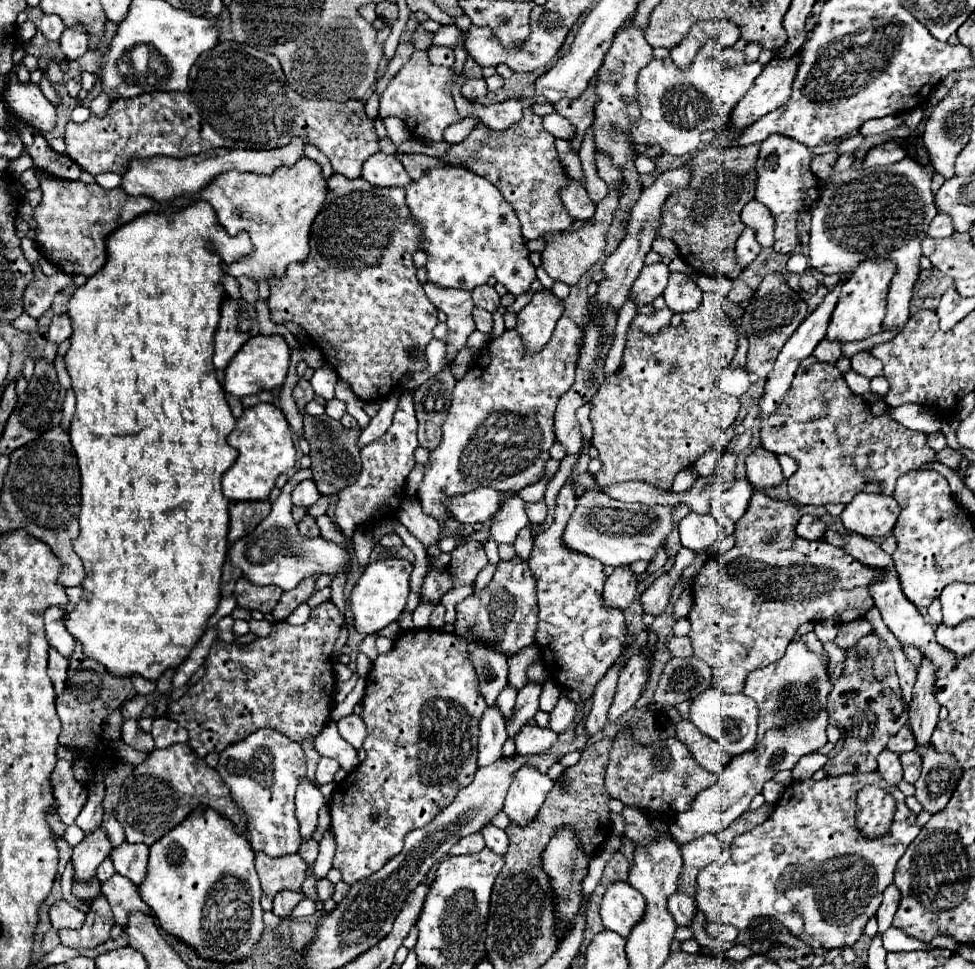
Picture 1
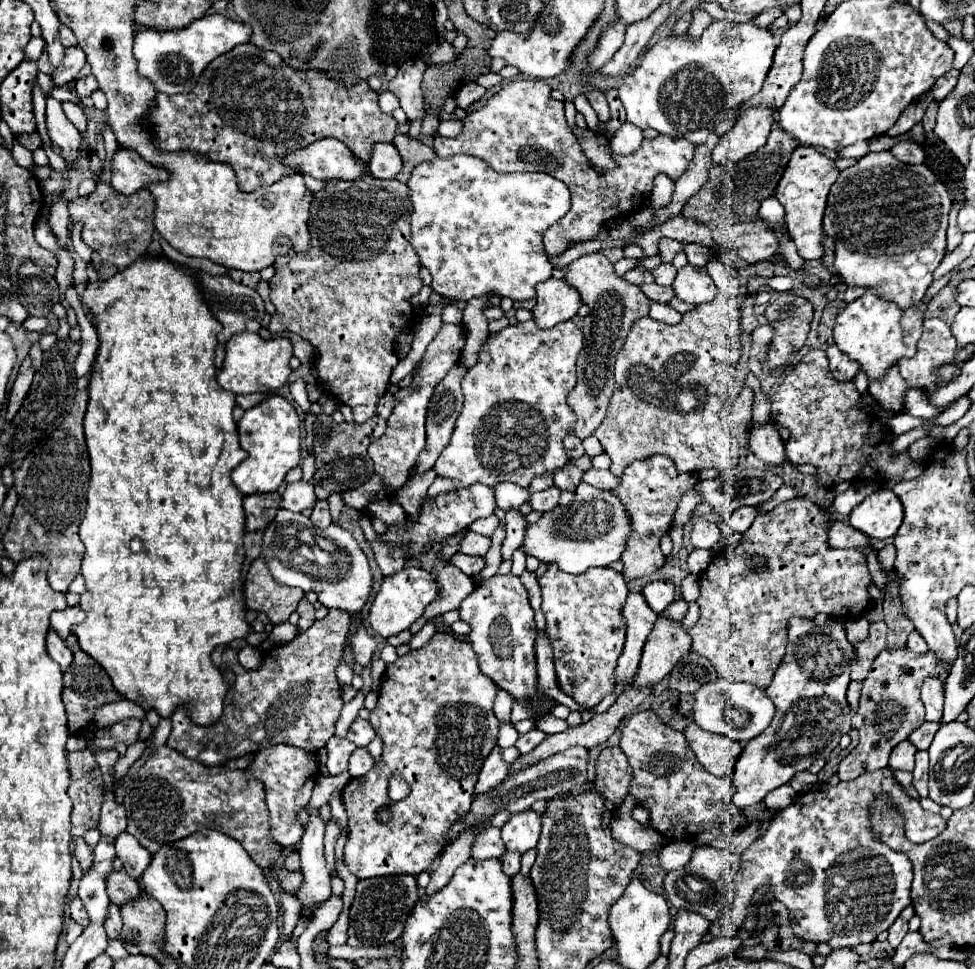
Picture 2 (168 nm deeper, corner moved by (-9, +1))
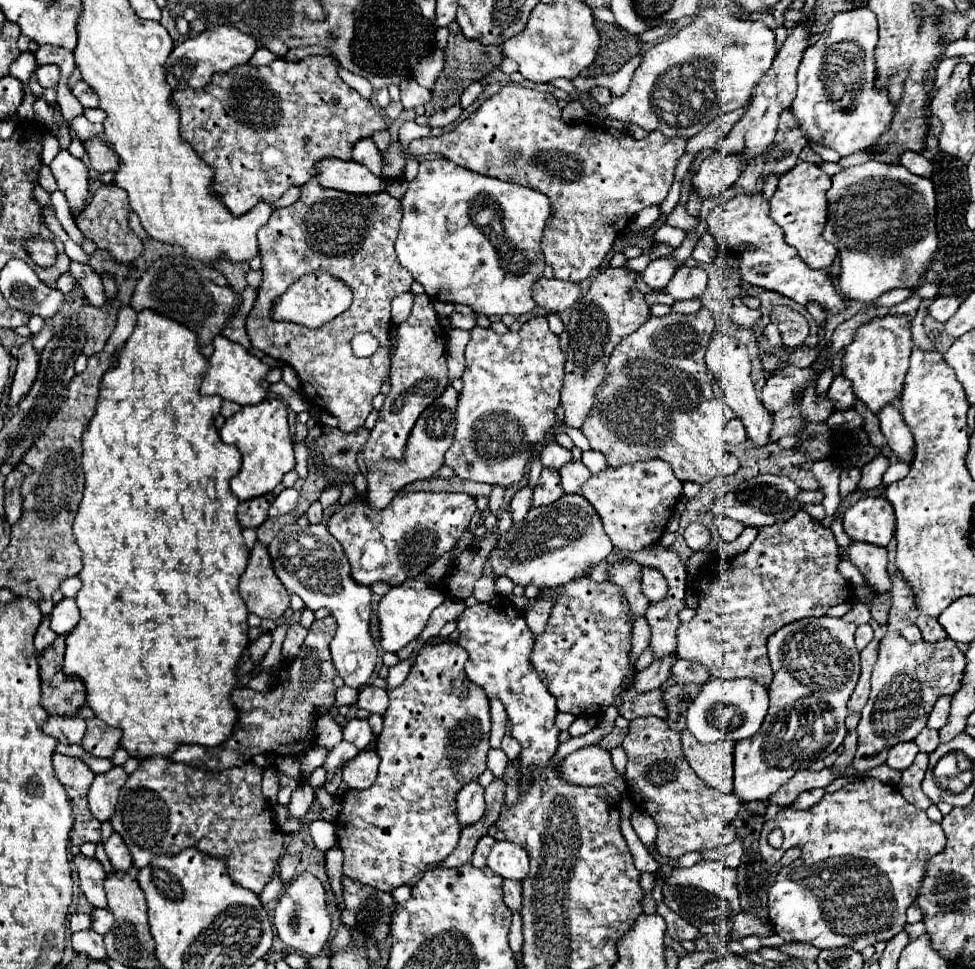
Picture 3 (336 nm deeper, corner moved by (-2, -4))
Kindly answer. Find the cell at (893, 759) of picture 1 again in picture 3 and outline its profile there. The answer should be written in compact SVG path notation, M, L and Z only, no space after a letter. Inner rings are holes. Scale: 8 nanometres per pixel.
M913 741L897 743L897 745L893 745L893 747L889 749L887 765L893 767L893 769L903 771L903 769L907 769L907 767L913 763L913 759L915 759L917 753L919 753L919 749L917 749L917 745L915 745Z

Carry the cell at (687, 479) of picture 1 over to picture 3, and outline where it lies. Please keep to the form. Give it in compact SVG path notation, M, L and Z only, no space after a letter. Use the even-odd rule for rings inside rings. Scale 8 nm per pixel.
M663 459L649 461L633 461L623 467L611 469L607 467L601 473L595 473L585 487L581 487L581 495L589 499L589 503L601 515L605 533L613 541L613 549L617 551L617 561L633 561L625 553L637 553L651 545L655 545L665 533L667 521L675 513L675 505L683 495L683 483L673 475L673 469Z

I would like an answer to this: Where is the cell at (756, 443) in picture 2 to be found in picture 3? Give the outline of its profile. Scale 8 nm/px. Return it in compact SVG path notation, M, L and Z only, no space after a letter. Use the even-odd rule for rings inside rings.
M717 331L715 337L711 339L707 353L705 353L705 363L707 367L713 371L721 391L723 391L723 399L725 403L733 409L733 413L743 421L747 437L757 445L757 447L765 447L767 443L771 443L771 427L773 427L773 419L771 415L765 411L763 403L757 399L755 389L753 389L753 381L751 381L751 363L749 363L749 353L745 349L745 345L737 343L733 337L729 337L727 333Z

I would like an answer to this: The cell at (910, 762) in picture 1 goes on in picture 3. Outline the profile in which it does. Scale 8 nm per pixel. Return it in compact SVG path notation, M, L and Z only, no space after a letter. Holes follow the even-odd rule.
M919 753L913 761L911 767L907 767L903 771L903 777L901 777L901 783L899 783L899 791L901 795L915 807L919 809L927 809L931 805L931 801L925 797L925 793L921 791L921 781L923 781L923 775L925 775L925 769L927 769L927 759L929 755L925 753Z

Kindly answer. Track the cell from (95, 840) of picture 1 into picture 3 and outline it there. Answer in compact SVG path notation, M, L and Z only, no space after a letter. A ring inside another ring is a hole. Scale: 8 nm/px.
M121 765L113 767L107 773L95 775L95 779L89 787L89 807L91 807L91 813L95 815L95 819L105 823L113 817L115 805L119 799L119 789L125 781L127 781L127 773Z

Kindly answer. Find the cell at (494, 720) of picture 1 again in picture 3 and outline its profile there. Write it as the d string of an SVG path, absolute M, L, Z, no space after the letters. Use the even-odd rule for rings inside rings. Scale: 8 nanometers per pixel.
M475 779L473 783L465 785L463 791L457 795L457 819L461 825L471 825L481 819L485 811L485 801L483 801L483 787Z

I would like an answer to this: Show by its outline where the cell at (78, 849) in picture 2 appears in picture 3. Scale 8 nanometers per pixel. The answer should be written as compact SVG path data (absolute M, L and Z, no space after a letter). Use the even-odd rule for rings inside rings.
M75 855L73 863L77 865L77 873L79 873L79 883L83 889L83 895L87 897L87 901L93 907L107 907L107 899L105 899L105 891L103 891L103 883L105 883L105 869L97 859L85 857L85 855Z

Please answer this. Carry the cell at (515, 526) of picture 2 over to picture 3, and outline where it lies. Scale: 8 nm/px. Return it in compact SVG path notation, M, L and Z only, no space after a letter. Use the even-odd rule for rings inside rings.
M523 487L515 493L515 497L511 499L509 507L511 507L511 517L513 517L513 523L521 523L527 515L527 511L531 509L531 495L533 495L533 489L531 487Z

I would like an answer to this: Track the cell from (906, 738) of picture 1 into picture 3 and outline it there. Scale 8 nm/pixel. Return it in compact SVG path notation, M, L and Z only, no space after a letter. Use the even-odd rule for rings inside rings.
M923 729L917 737L915 737L915 745L919 747L921 753L931 753L937 745L939 745L939 735L935 729Z

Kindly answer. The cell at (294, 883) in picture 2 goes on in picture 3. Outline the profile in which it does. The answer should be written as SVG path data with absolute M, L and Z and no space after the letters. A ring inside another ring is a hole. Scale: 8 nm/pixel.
M299 853L297 855L283 855L279 859L279 877L281 877L283 885L287 885L293 879L297 863L299 863Z

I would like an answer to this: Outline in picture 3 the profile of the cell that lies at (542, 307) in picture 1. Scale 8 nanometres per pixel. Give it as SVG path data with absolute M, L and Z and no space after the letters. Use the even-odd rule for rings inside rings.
M539 279L533 285L533 301L549 313L563 313L579 297L581 297L581 287L577 283L561 279Z

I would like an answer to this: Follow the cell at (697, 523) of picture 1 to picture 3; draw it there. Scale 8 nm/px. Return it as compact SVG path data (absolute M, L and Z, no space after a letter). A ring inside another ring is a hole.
M699 523L687 525L683 537L685 537L685 543L687 543L693 551L703 551L703 549L707 549L707 545L709 545L709 531L707 531L703 525L699 525Z

